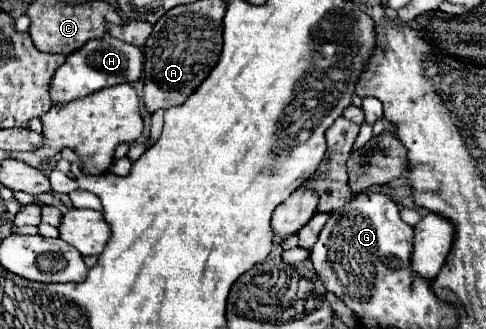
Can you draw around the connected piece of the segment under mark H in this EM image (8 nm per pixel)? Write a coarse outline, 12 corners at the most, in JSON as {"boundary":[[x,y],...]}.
{"boundary":[[91,39],[67,55],[49,87],[67,105],[137,81],[139,47]]}

